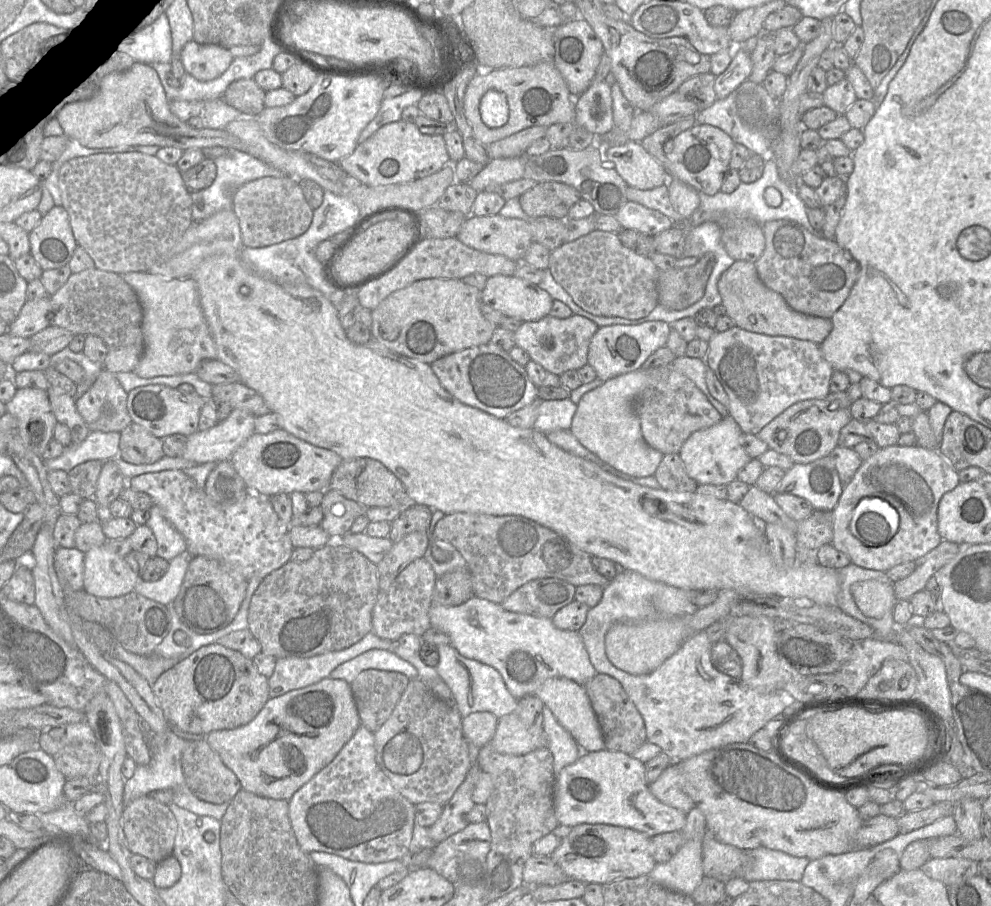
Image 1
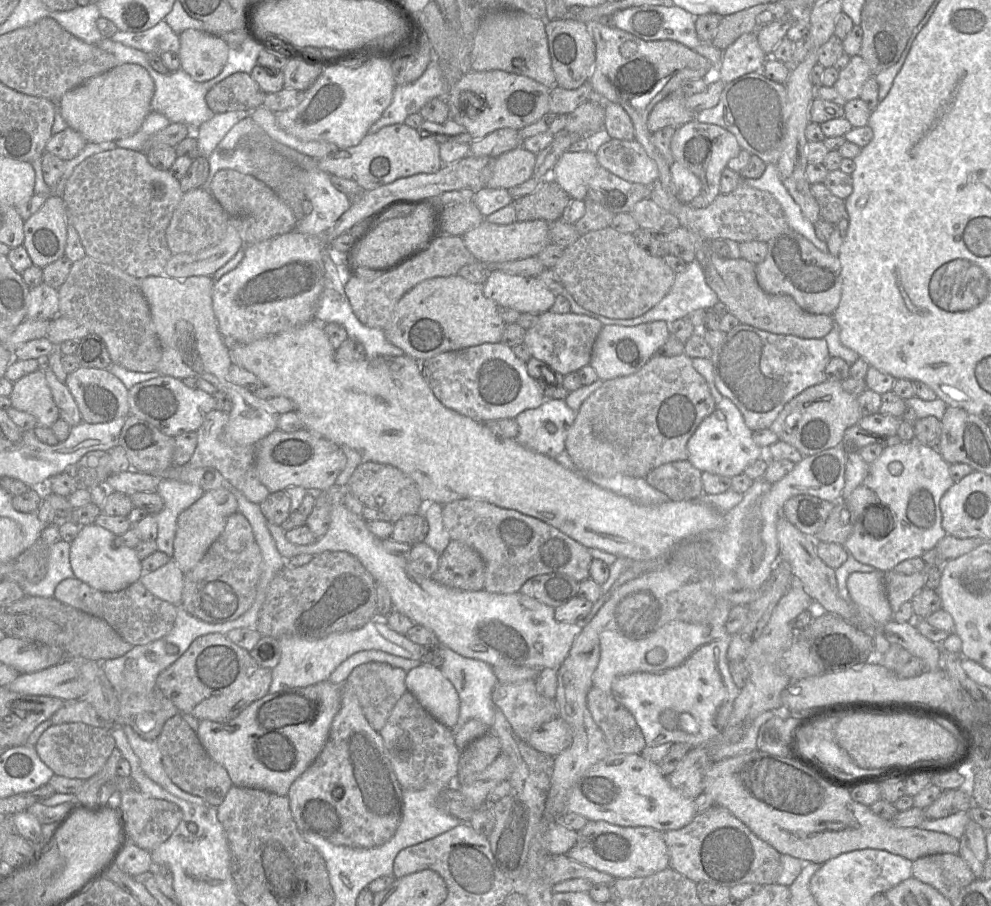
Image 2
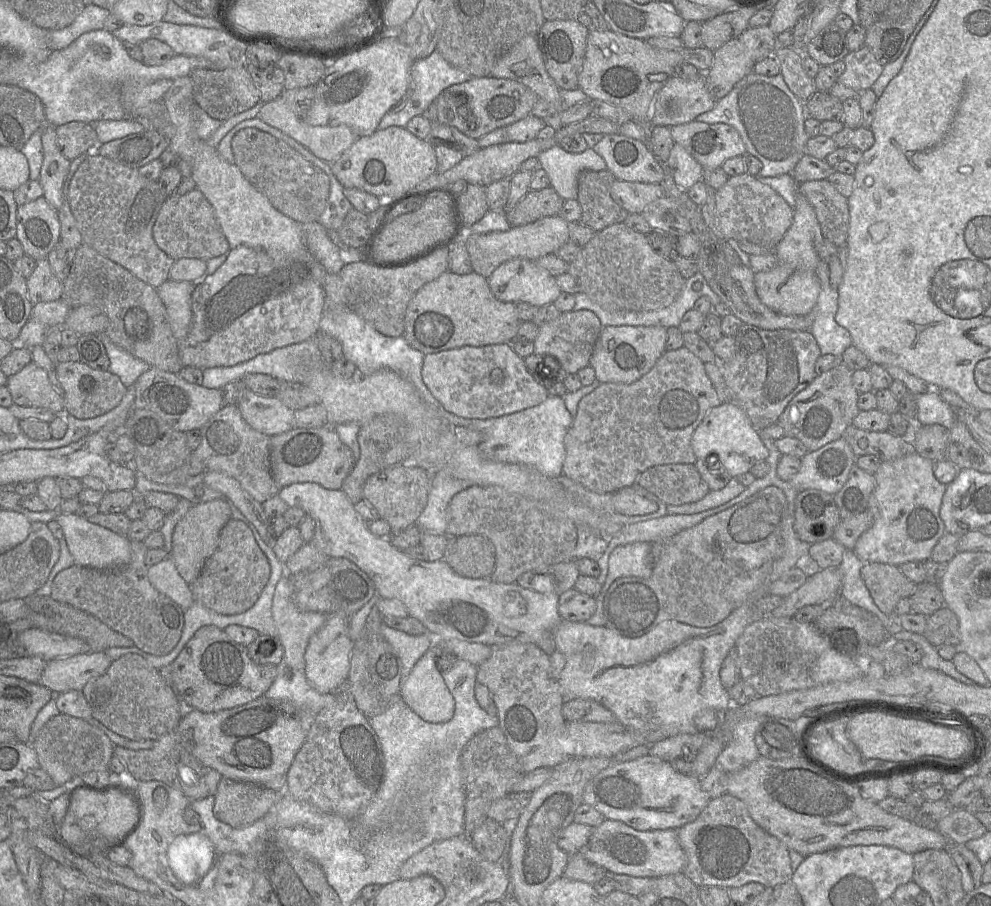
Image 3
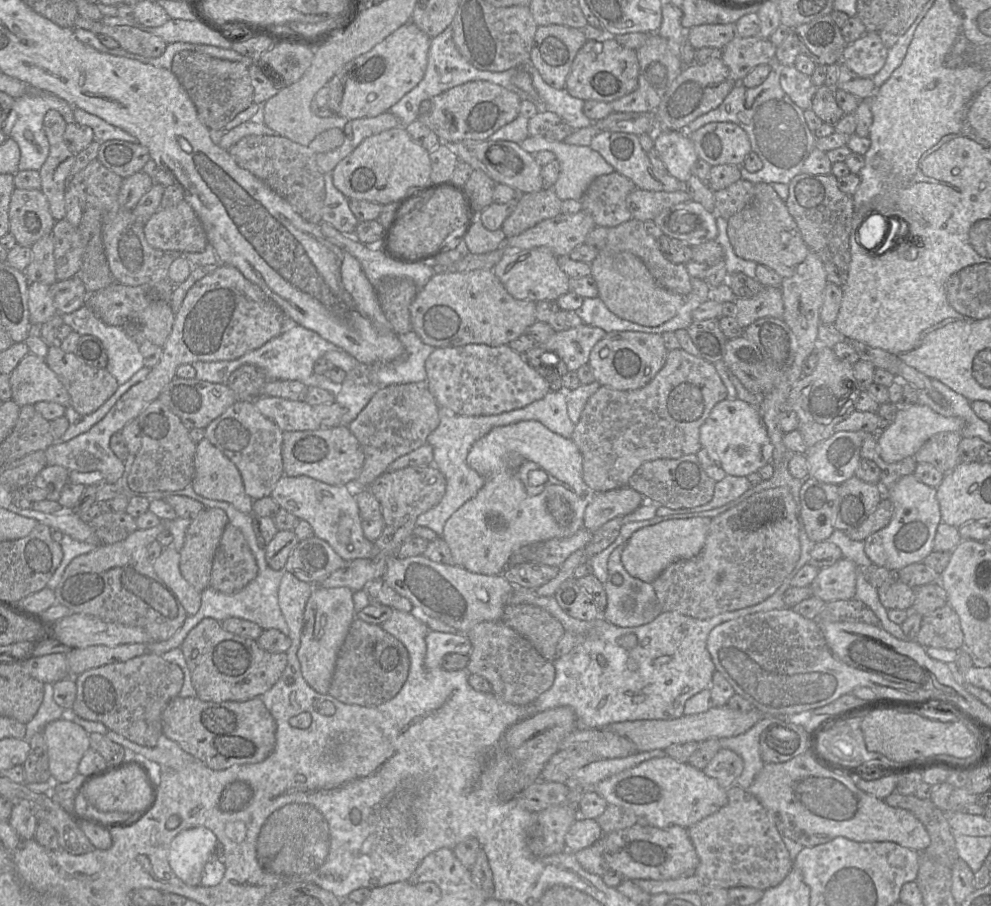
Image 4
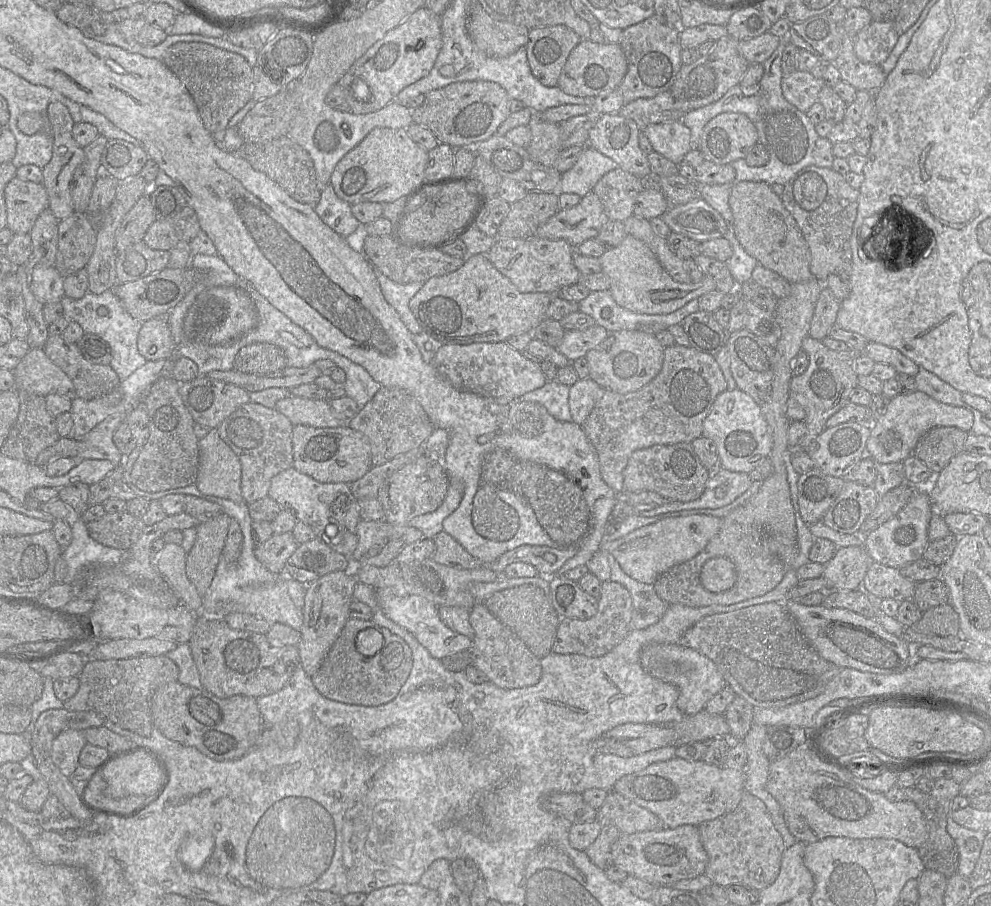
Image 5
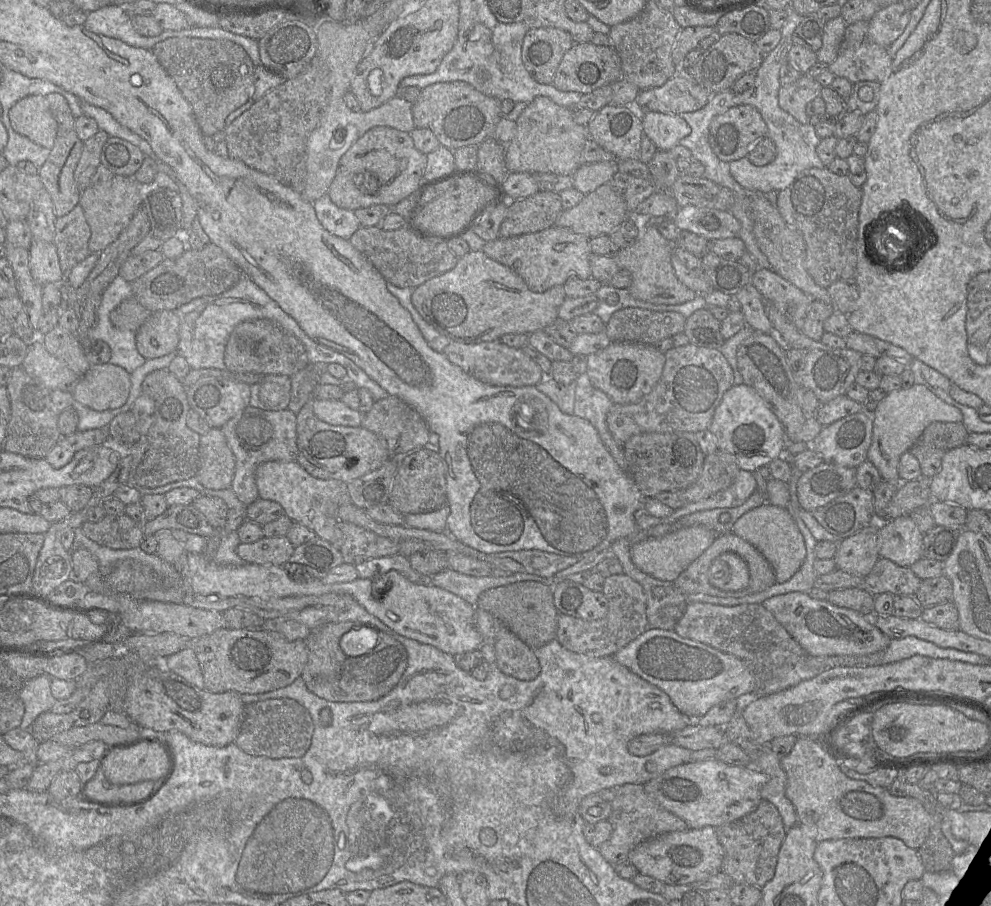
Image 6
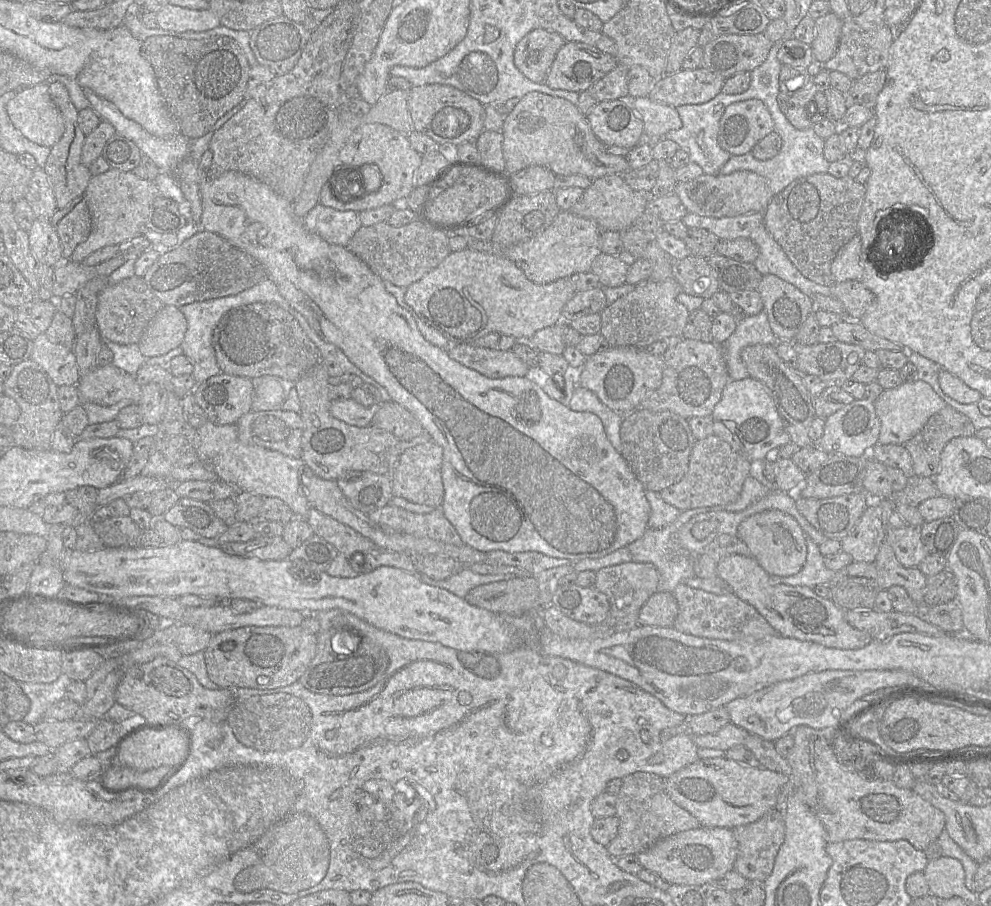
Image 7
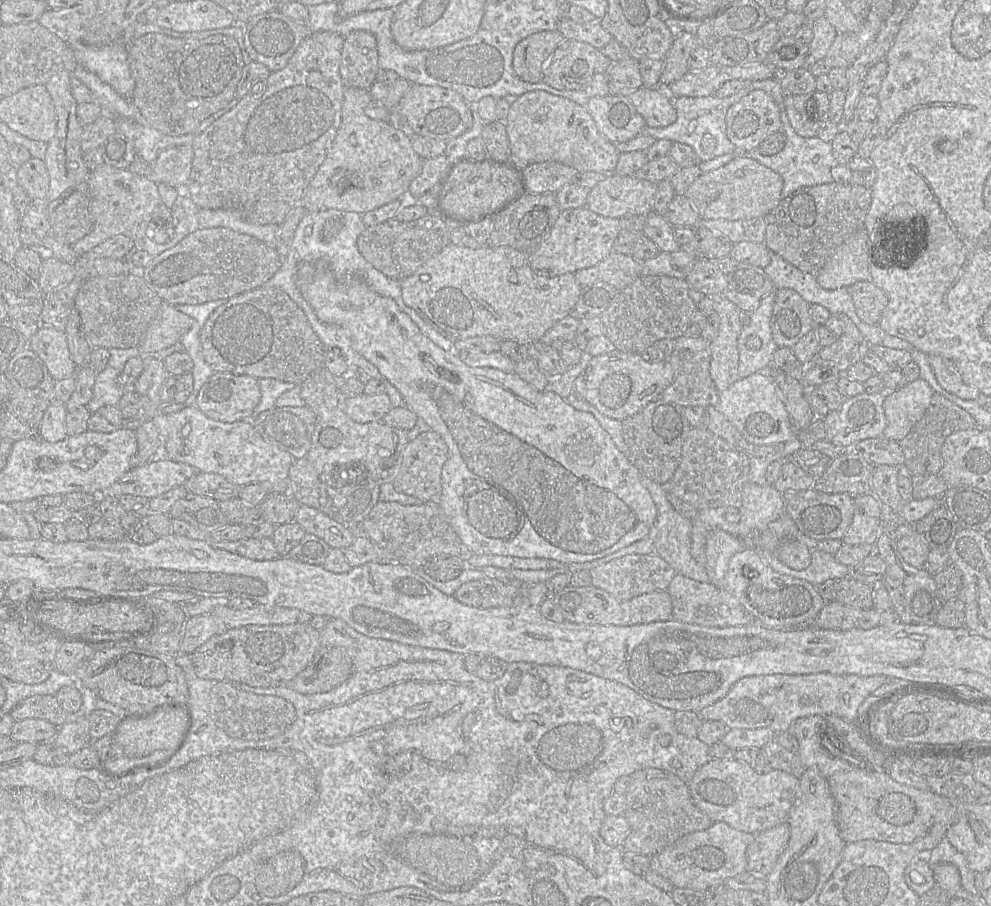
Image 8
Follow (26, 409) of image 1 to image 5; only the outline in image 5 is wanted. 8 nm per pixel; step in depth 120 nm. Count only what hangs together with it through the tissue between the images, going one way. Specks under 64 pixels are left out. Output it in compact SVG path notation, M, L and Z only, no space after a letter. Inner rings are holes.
M32 347L13 370L15 388L47 396L59 394L77 398L71 379L46 355L43 348Z

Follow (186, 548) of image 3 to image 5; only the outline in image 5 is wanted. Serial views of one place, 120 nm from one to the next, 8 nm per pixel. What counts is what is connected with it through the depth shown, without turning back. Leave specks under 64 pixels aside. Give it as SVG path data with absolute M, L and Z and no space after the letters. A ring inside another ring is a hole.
M222 513L195 527L196 537L186 554L186 575L200 596L214 577L224 547L230 518Z

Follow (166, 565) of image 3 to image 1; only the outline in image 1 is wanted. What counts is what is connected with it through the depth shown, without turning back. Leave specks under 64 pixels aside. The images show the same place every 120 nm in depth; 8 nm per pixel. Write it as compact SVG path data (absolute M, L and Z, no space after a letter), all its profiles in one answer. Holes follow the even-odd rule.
M187 554L173 558L169 561L166 573L158 581L139 579L133 591L165 606L173 604L183 583L189 560Z

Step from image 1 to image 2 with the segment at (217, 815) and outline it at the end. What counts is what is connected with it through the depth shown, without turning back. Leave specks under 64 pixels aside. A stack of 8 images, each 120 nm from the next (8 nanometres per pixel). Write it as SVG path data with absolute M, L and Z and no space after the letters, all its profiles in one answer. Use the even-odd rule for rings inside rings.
M122 727L133 752L139 758L143 772L153 782L158 784L173 796L187 802L197 805L204 805L207 803L199 797L192 796L182 791L171 781L164 770L161 753L156 740L145 740L141 738L131 727Z

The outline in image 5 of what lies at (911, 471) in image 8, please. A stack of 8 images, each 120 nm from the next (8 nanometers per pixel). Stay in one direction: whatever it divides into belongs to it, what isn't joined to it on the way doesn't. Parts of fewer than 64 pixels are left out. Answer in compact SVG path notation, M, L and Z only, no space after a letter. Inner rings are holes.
M939 426L927 431L912 455L920 459L933 474L939 474L952 458L964 452L968 432L957 427Z

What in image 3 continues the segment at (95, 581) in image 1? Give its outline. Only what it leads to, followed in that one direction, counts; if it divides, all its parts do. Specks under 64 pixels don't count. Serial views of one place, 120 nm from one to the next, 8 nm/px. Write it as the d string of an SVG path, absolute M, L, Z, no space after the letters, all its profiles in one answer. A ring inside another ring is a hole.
M60 513L55 519L63 530L64 538L74 564L98 570L113 570L128 564L131 555L130 541L126 536L116 534L104 527L81 518L76 513Z

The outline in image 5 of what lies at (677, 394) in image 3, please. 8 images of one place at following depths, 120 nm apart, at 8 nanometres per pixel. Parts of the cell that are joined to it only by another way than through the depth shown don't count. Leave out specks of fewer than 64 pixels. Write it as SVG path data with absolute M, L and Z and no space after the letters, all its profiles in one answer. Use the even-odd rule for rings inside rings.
M675 344L664 349L664 360L660 372L641 389L627 394L604 390L587 420L581 425L597 451L604 482L616 493L624 492L623 471L633 452L654 445L691 443L695 438L701 437L706 416L717 396L726 389L725 377L714 356L691 347Z

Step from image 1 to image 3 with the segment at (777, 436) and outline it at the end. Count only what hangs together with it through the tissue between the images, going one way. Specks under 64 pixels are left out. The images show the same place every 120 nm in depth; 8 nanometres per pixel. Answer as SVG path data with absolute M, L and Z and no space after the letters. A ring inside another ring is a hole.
M842 362L818 374L790 401L776 421L784 429L784 436L797 438L808 452L818 450L841 438L860 411L857 405L859 393L854 387L852 374L853 372Z

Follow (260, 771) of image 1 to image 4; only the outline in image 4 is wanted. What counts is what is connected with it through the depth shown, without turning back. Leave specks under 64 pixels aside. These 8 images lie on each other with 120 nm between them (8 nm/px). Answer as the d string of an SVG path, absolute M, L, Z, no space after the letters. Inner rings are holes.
M176 697L162 713L162 733L176 742L184 751L200 759L213 770L234 765L254 764L264 761L273 751L276 742L276 723L260 697L247 701L205 702L195 697Z

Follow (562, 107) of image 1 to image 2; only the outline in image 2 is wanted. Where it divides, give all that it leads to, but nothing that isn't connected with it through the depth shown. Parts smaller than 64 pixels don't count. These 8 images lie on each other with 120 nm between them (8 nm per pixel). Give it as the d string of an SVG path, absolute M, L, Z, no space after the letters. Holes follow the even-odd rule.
M472 70L448 89L445 100L450 118L463 126L472 140L479 140L497 129L520 130L539 120L549 111L550 91L549 87L527 76L502 70Z

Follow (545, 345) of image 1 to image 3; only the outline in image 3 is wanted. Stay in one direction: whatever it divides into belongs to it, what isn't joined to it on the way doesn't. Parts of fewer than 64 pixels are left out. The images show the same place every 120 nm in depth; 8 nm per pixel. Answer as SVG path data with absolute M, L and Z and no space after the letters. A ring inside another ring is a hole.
M579 310L563 312L553 321L539 327L534 342L534 353L554 359L554 367L560 368L565 374L577 373L590 366L590 358L603 326L599 318L591 311Z

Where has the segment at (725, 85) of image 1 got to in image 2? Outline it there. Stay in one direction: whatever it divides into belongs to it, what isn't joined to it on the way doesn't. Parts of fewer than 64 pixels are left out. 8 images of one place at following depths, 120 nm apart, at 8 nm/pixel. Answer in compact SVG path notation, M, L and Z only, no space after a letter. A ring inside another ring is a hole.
M756 32L743 34L723 50L720 65L713 66L712 79L720 79L726 84L747 73L760 71L767 59Z

